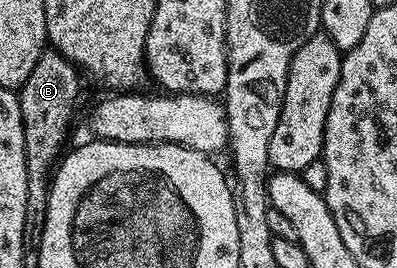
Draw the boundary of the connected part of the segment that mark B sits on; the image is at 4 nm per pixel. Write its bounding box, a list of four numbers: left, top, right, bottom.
[18,49,80,236]

